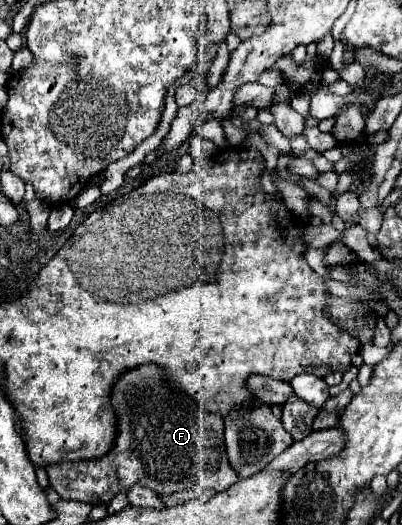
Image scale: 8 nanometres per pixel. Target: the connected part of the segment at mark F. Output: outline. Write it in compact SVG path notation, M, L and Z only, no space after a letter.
M152 363L128 369L114 383L112 393L110 393L110 405L116 415L118 435L106 455L98 459L90 459L90 461L62 461L62 465L50 463L46 467L50 487L58 491L62 499L74 499L74 501L82 501L88 505L100 505L100 503L108 503L116 493L128 491L136 483L156 493L170 495L170 493L176 493L176 491L182 491L194 485L202 477L216 475L216 491L228 489L232 483L240 479L228 465L228 457L224 449L224 421L212 413L204 413L204 409L192 397L186 397L182 391L178 391L170 383L166 369L152 365Z

